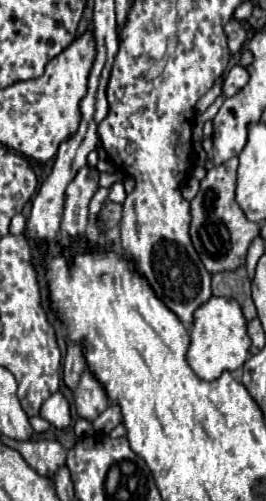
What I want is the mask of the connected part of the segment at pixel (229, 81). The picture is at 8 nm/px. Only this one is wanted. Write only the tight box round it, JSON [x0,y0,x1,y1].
[223,64,249,98]

